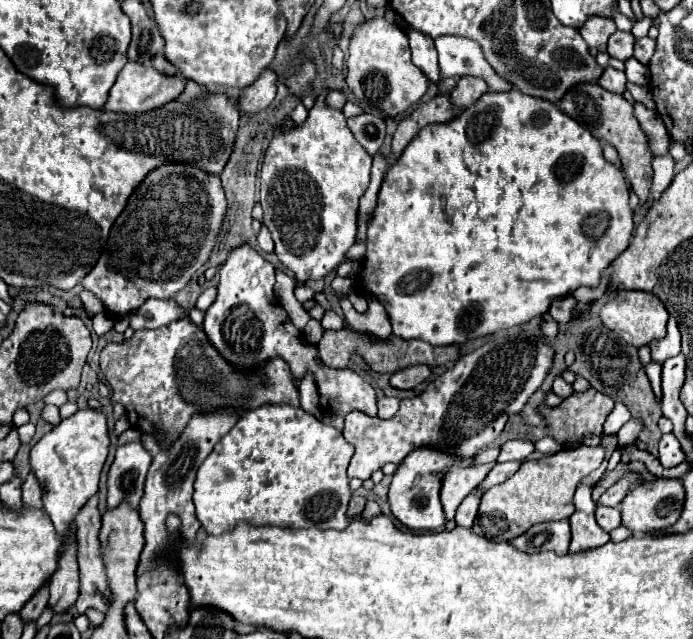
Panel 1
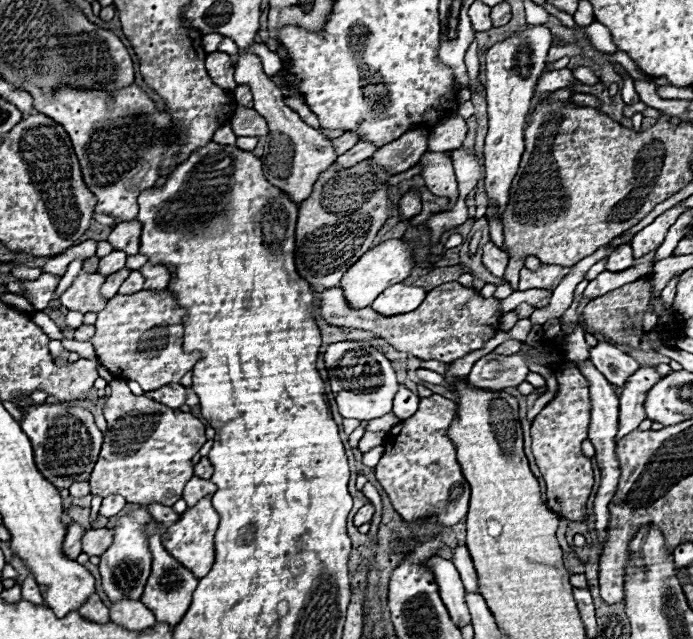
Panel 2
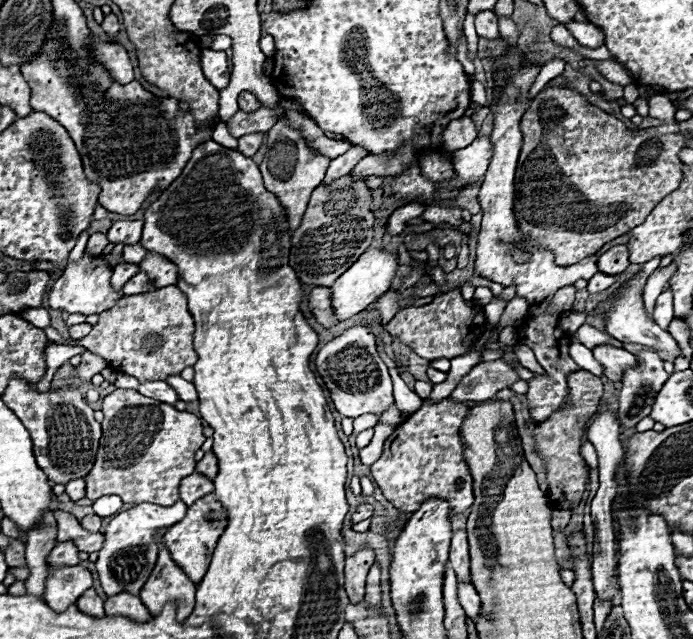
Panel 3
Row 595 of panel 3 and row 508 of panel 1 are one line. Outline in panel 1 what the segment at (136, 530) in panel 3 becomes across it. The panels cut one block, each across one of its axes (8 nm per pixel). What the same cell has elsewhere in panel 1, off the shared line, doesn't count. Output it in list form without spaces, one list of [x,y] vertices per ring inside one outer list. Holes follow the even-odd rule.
[[[140,442],[122,446],[108,472],[108,510],[128,502],[138,508],[144,494],[144,480],[152,456],[142,448]]]

